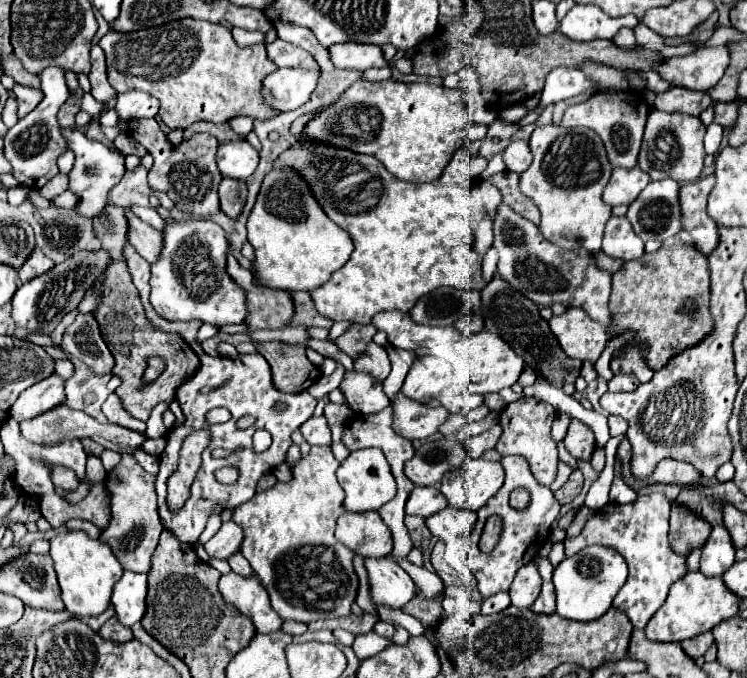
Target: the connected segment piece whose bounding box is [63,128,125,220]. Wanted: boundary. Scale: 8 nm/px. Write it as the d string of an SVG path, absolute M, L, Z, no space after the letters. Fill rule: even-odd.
M63 128L63 136L67 136L69 148L75 152L77 160L73 170L69 172L69 190L75 192L79 196L79 204L77 204L77 212L89 220L93 220L95 216L105 212L107 206L107 198L113 186L119 184L119 180L125 174L125 166L123 166L123 156L117 150L111 150L107 146L103 146L101 142L89 140L83 132L79 130L67 130Z

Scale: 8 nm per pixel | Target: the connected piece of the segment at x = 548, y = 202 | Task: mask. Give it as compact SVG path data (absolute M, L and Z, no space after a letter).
M547 124L535 128L529 146L533 162L519 176L519 188L541 212L541 234L559 248L585 248L597 254L605 222L611 218L611 206L603 204L601 192L613 172L599 134L583 126L563 128Z

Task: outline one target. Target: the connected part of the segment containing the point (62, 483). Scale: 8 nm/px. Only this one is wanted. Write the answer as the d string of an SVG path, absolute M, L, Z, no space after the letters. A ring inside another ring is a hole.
M55 466L53 472L51 472L51 478L53 478L55 488L63 488L67 492L77 490L77 486L79 486L77 474L73 470L69 470L69 468L63 468L63 466Z

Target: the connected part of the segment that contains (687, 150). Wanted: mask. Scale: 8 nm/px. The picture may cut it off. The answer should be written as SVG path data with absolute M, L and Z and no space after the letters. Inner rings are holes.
M653 110L649 114L649 120L647 120L647 126L645 126L645 136L643 136L643 146L641 146L641 154L639 154L639 168L643 172L647 172L651 176L651 180L661 180L661 178L673 178L677 180L679 184L685 184L685 182L693 182L701 176L703 172L703 158L705 158L705 150L703 150L703 136L705 136L705 126L703 122L697 118L697 116L689 116L689 114L667 114L667 112L659 112L659 110ZM661 130L671 130L677 138L677 144L681 148L681 154L679 158L671 164L671 168L667 172L663 170L657 170L649 158L651 150L649 150L649 142L657 138L657 134Z

